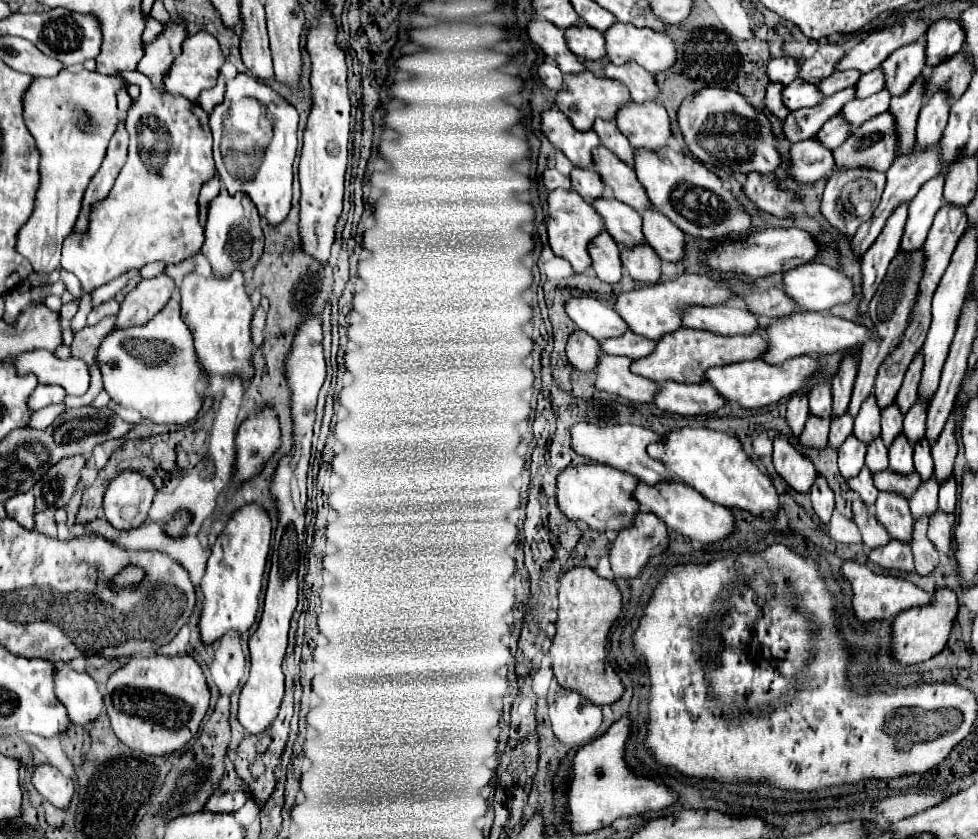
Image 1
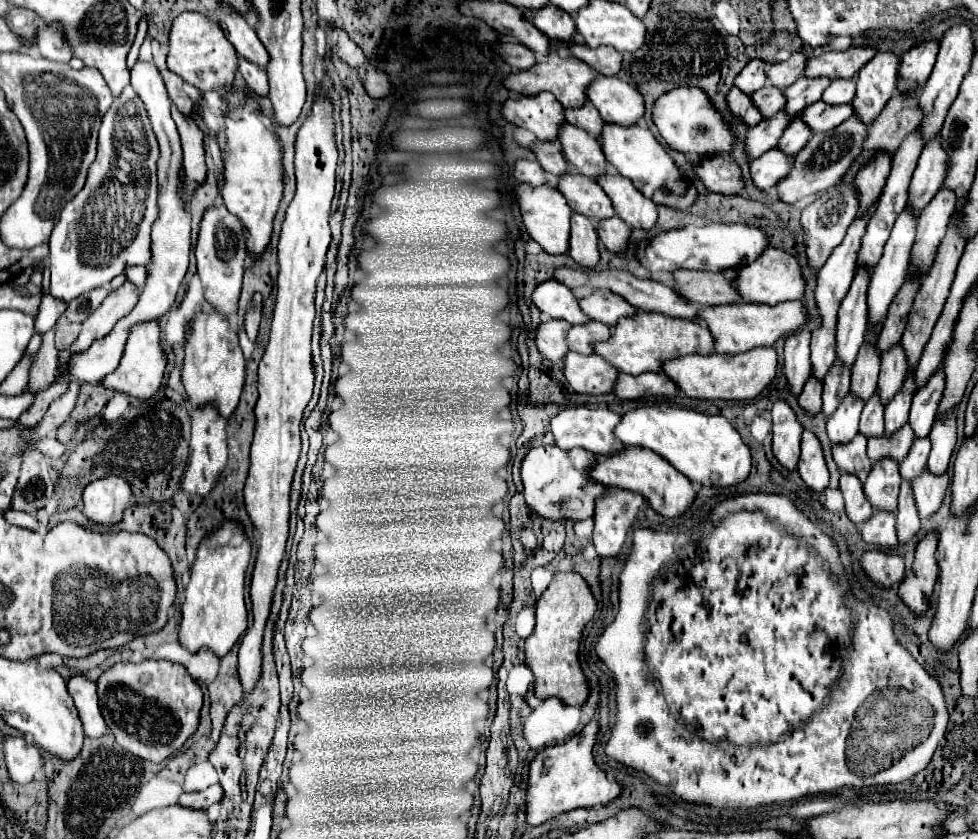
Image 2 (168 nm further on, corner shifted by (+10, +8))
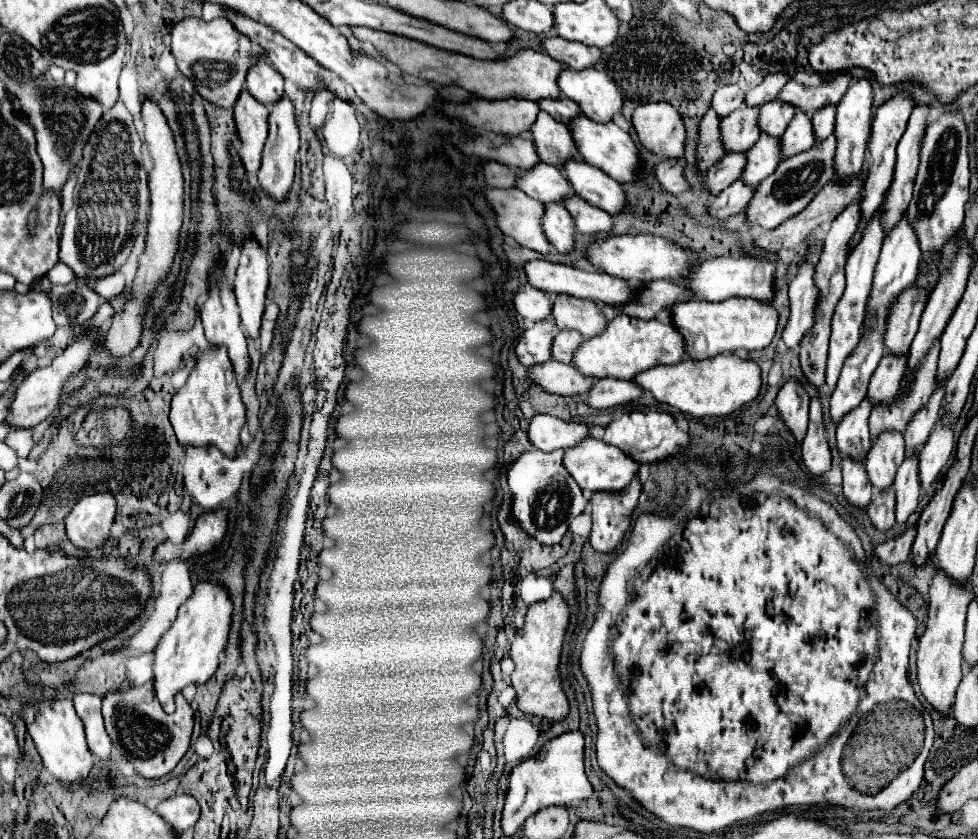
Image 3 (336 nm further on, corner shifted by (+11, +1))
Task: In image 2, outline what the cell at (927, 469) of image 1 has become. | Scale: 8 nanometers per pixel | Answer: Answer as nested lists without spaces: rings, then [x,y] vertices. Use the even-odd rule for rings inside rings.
[[[942,357],[940,367],[928,377],[926,385],[922,385],[916,391],[916,397],[912,399],[908,423],[912,425],[916,437],[926,437],[930,433],[932,423],[936,419],[936,409],[944,393],[944,385],[946,385],[946,379],[944,379],[944,357]]]

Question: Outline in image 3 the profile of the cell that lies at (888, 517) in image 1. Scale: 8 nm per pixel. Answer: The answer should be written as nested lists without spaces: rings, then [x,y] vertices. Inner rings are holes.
[[[883,432],[871,444],[871,450],[865,458],[867,476],[875,488],[875,492],[883,492],[893,486],[895,472],[905,456],[903,436],[897,432]]]

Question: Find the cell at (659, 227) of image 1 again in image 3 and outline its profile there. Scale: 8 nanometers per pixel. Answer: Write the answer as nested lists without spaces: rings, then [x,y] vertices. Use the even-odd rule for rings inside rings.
[[[579,158],[569,160],[563,170],[575,192],[591,206],[605,210],[613,218],[621,216],[627,210],[627,196],[623,192],[623,186],[611,180],[611,176],[607,176],[603,170]]]

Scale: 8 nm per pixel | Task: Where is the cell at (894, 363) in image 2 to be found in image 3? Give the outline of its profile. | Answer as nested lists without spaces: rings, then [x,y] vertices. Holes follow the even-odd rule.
[[[911,284],[911,288],[907,288],[907,292],[895,300],[895,308],[891,308],[891,320],[887,320],[887,336],[883,340],[885,354],[903,356],[903,352],[909,352],[927,298],[929,296],[923,292],[923,288],[915,288],[915,284]]]

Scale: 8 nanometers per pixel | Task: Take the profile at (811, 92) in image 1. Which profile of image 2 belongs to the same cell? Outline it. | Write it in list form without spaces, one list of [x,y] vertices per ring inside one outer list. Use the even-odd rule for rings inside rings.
[[[764,85],[756,93],[752,93],[750,101],[760,111],[762,119],[770,119],[774,113],[778,113],[784,107],[782,89],[770,89],[770,85]]]

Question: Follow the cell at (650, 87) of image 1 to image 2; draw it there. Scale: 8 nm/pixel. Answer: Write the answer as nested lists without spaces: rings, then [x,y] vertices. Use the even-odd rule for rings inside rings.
[[[570,41],[568,43],[568,51],[570,55],[578,57],[580,61],[588,63],[598,75],[606,75],[606,77],[614,77],[618,71],[620,71],[620,61],[622,61],[622,55],[608,47],[608,45],[600,45],[596,49],[588,47],[588,45],[580,45],[580,43],[574,43]]]

